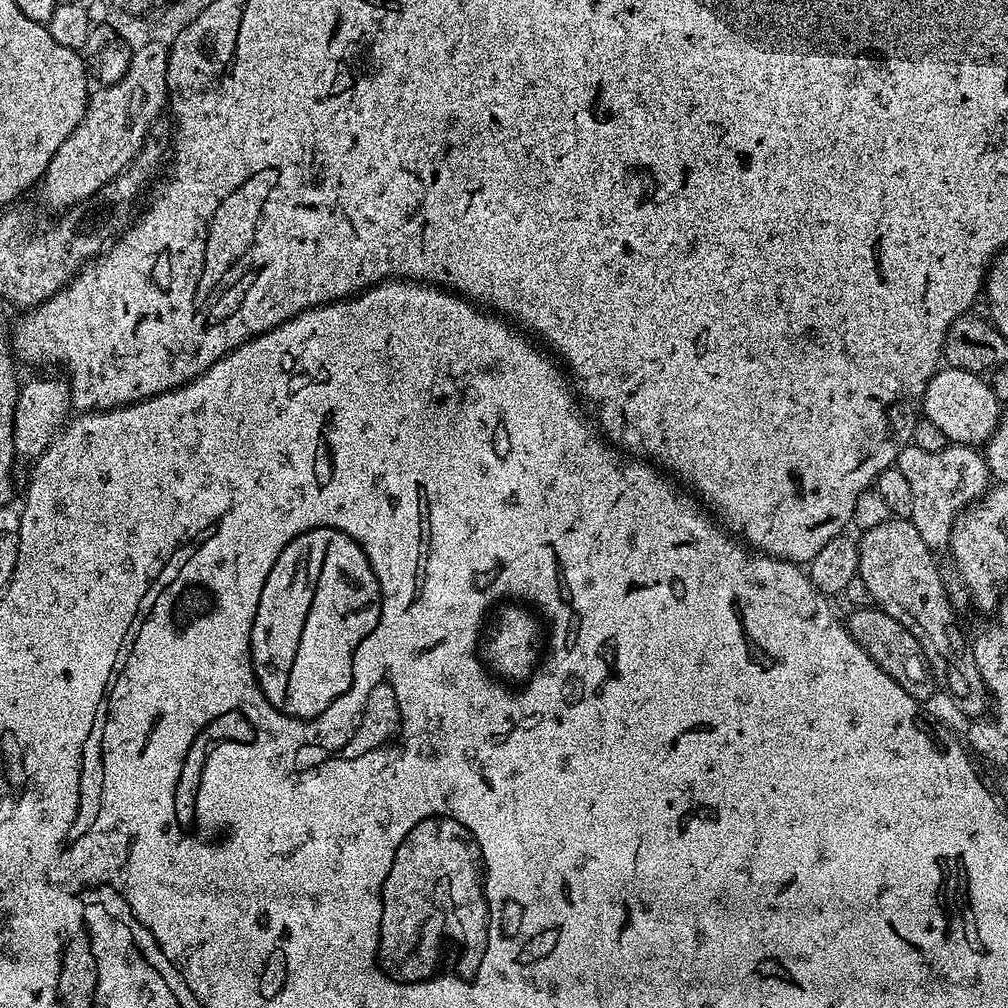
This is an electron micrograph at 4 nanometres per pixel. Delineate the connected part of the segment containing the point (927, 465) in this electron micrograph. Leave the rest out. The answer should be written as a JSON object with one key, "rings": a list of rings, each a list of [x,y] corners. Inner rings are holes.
{"rings":[[[912,442],[898,454],[894,466],[902,470],[903,476],[908,479],[914,502],[910,519],[922,534],[922,542],[926,542],[926,546],[933,550],[947,549],[956,517],[969,504],[976,503],[990,487],[990,473],[985,457],[967,444],[949,443],[946,448],[930,453],[919,449]]]}

